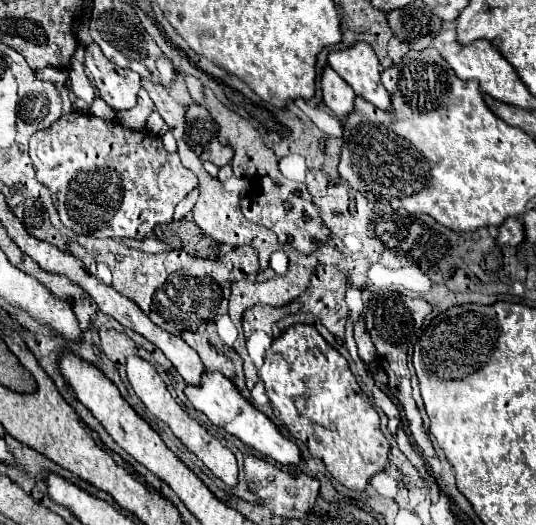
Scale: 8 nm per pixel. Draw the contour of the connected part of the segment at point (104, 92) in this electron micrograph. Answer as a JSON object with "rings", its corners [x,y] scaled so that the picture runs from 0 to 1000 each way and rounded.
{"rings":[[[179,80],[160,88],[157,122],[168,133],[183,183],[213,210],[239,210],[254,202],[254,179],[261,171],[261,145],[246,133],[231,133],[220,122],[194,110]]]}

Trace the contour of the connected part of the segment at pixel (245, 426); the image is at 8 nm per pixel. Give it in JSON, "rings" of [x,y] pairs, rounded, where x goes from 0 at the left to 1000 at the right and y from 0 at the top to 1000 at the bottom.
{"rings":[[[384,705],[377,712],[373,731],[347,731],[343,735],[343,750],[347,758],[358,766],[358,773],[373,785],[381,785],[392,804],[399,804],[403,811],[414,811],[422,823],[437,827],[440,834],[448,834],[459,850],[466,850],[470,857],[504,869],[507,876],[522,880],[522,884],[556,884],[560,880],[560,857],[549,842],[541,842],[537,834],[530,834],[522,827],[522,819],[515,815],[515,808],[485,781],[478,781],[451,750],[448,743],[433,731],[429,720],[422,720],[418,712],[403,709],[403,705]]]}

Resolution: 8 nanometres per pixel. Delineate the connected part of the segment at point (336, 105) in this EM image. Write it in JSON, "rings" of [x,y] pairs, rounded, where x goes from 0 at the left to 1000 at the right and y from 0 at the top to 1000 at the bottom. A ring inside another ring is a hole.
{"rings":[[[612,126],[601,141],[601,175],[604,198],[634,225],[660,213],[660,179],[657,168]]]}

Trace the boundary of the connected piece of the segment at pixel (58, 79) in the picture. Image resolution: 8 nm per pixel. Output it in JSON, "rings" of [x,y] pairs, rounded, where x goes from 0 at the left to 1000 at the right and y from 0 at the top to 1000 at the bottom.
{"rings":[[[97,126],[67,133],[67,145],[71,145],[71,149],[82,149],[82,152],[93,152],[93,156],[101,156],[101,160],[123,160],[123,152],[127,152],[127,137],[123,137],[123,133],[116,133],[116,130],[97,130]]]}

